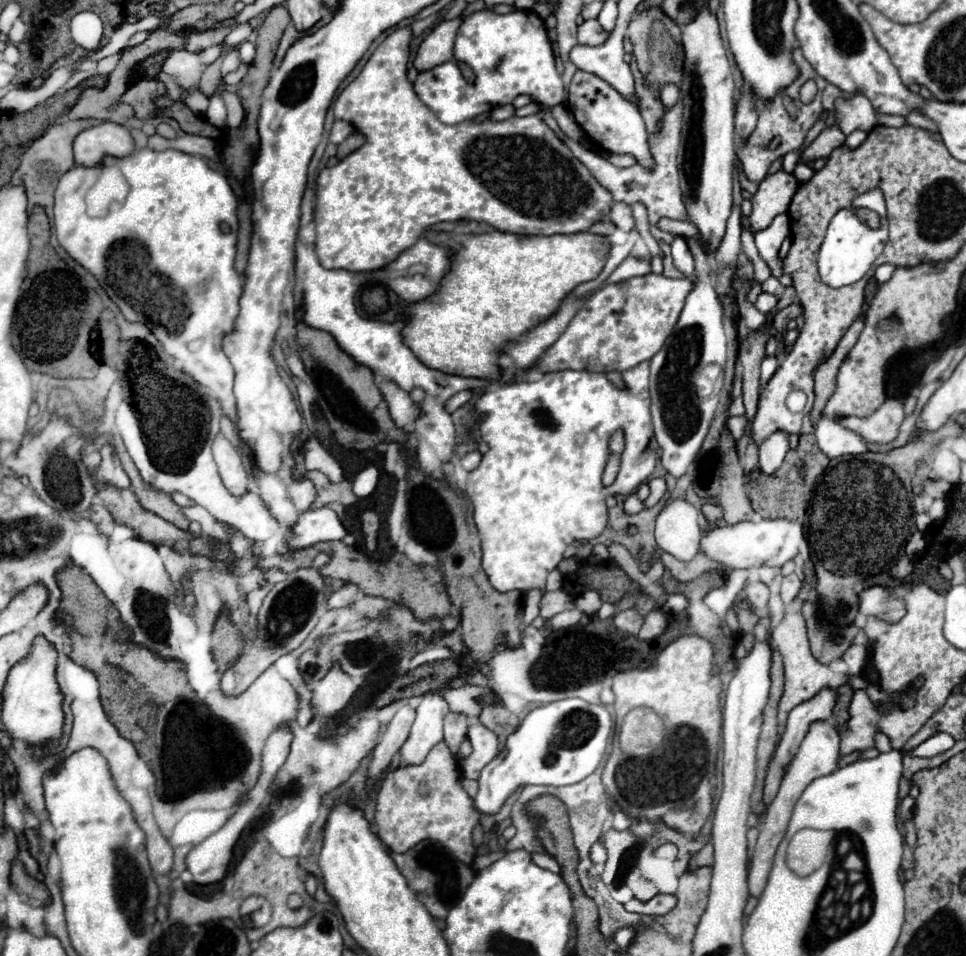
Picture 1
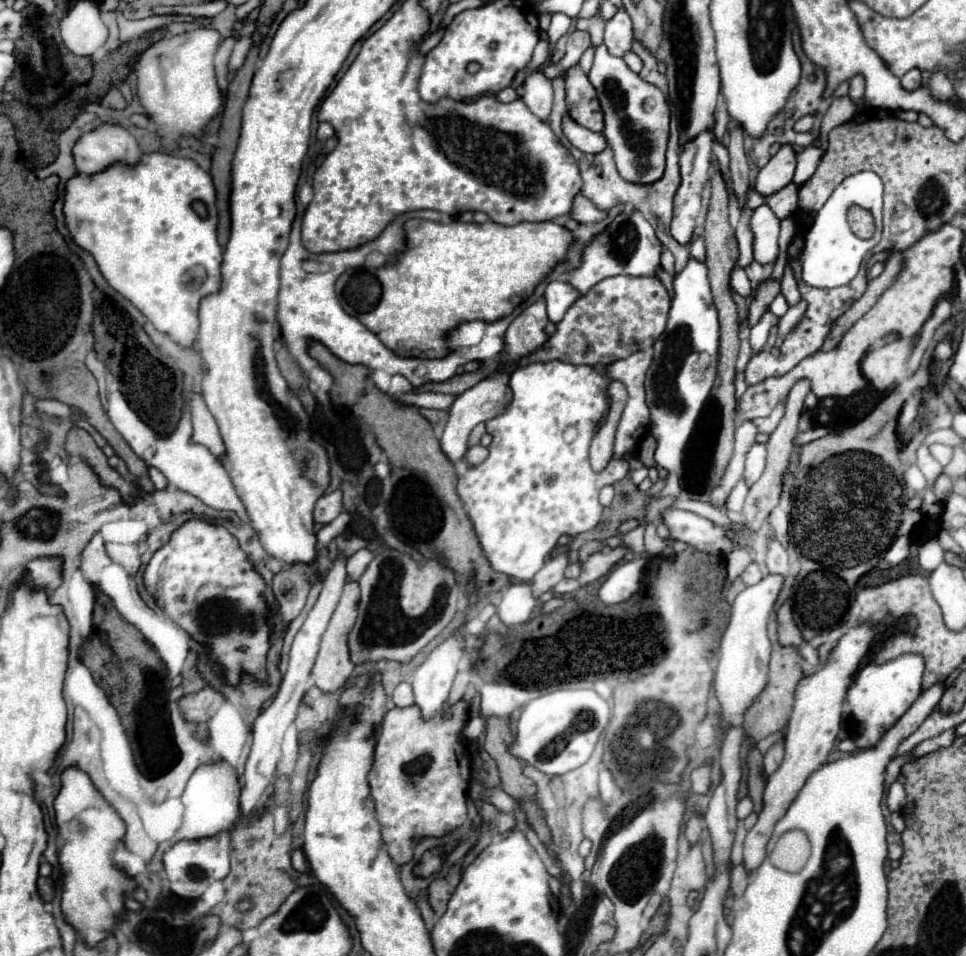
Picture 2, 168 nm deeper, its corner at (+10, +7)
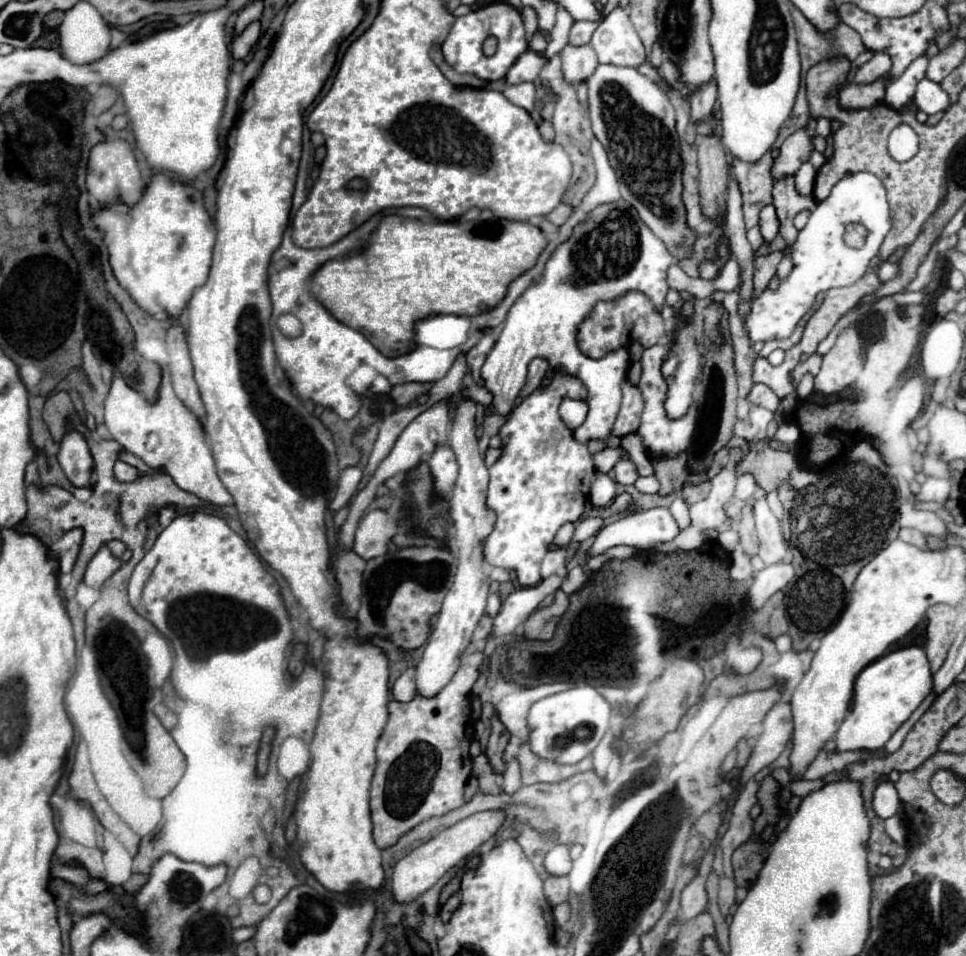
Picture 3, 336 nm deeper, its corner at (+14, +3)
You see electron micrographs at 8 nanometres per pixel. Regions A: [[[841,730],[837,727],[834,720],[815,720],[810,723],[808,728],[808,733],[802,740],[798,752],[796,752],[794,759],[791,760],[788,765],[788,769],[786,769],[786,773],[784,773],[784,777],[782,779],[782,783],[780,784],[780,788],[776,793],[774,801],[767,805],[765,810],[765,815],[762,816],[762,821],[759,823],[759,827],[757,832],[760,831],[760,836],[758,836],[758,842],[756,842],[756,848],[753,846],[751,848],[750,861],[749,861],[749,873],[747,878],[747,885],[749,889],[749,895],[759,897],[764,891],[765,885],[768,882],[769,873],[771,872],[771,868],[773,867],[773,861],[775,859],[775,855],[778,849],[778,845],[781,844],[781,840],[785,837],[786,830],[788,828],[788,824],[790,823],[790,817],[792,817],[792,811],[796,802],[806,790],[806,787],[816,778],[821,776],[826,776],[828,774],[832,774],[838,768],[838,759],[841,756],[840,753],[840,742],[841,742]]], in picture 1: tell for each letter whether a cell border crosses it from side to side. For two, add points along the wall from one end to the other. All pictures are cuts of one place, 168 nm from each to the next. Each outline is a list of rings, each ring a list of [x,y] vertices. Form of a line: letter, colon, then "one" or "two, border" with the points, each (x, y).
A: one

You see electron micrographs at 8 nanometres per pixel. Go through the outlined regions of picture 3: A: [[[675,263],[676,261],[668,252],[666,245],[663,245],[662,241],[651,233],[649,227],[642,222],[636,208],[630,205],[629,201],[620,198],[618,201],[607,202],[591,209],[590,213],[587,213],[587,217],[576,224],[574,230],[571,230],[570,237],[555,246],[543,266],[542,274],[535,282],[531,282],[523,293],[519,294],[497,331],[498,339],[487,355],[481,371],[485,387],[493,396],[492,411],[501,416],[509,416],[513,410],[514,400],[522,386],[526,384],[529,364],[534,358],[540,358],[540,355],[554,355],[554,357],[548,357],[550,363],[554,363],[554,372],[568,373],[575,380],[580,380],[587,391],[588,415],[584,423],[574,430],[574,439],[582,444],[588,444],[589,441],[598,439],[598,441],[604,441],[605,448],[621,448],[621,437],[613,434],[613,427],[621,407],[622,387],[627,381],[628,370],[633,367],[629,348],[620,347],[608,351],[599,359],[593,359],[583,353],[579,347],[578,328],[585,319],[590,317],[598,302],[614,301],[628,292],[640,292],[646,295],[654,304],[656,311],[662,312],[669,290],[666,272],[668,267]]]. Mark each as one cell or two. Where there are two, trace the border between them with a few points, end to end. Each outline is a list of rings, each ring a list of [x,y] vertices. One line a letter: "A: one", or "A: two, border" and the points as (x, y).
A: one

